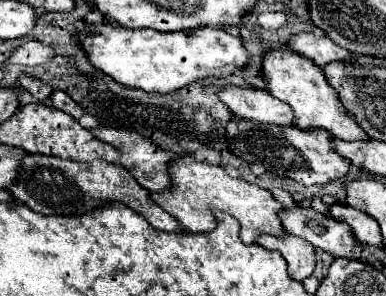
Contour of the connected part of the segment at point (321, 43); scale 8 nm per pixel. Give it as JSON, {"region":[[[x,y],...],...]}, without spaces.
{"region":[[[299,33],[291,37],[289,49],[311,59],[319,67],[325,67],[333,61],[347,61],[351,59],[351,53],[343,47],[339,47],[329,37],[321,37],[319,33]]]}

